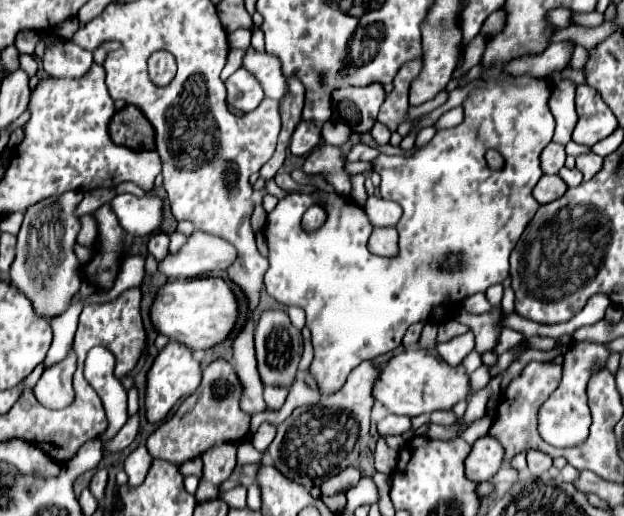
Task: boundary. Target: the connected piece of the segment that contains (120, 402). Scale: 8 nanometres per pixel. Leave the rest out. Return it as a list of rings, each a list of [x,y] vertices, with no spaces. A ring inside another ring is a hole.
[[[95,347],[85,359],[85,379],[97,391],[103,405],[107,407],[107,431],[99,435],[101,441],[109,441],[127,423],[127,391],[113,373],[115,357],[103,349]]]

